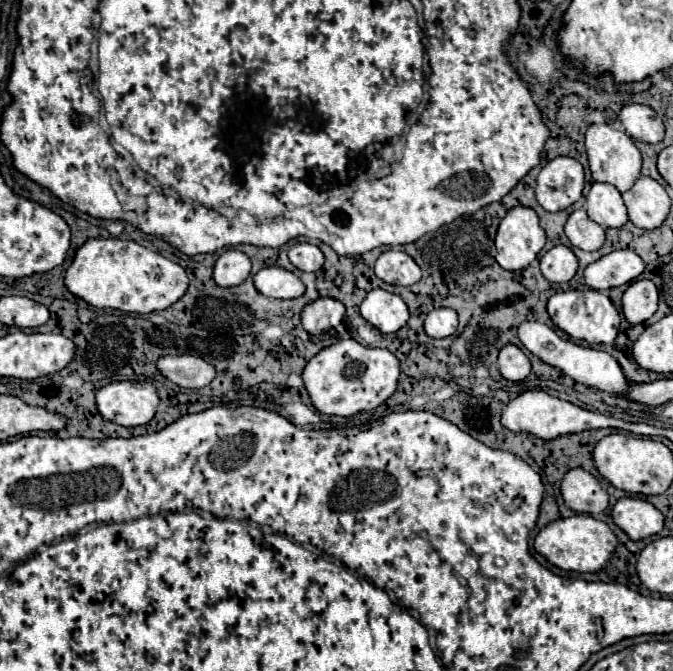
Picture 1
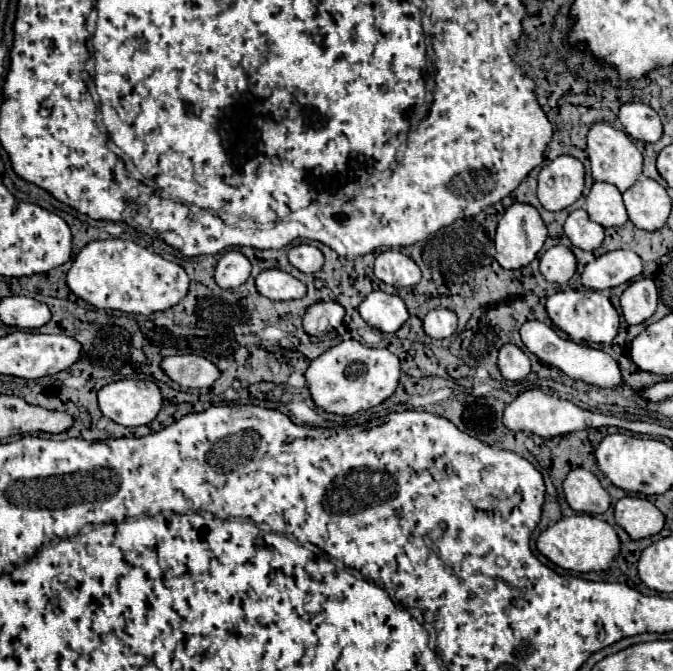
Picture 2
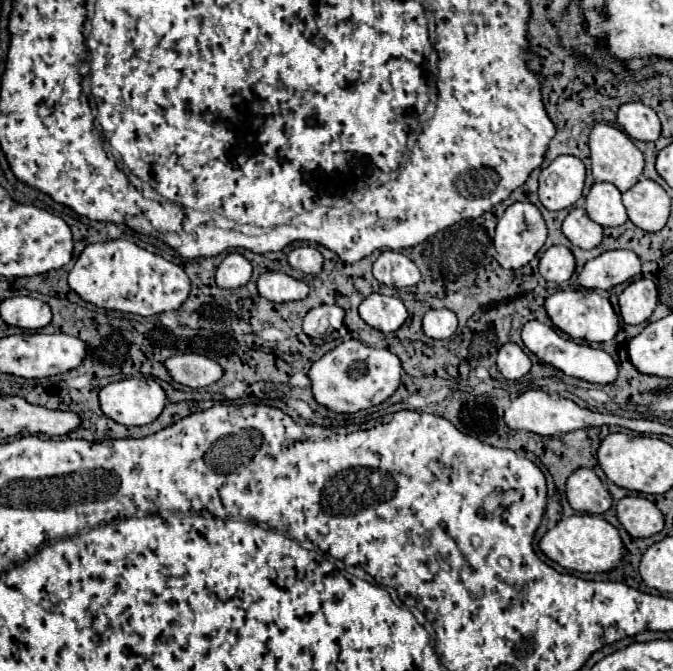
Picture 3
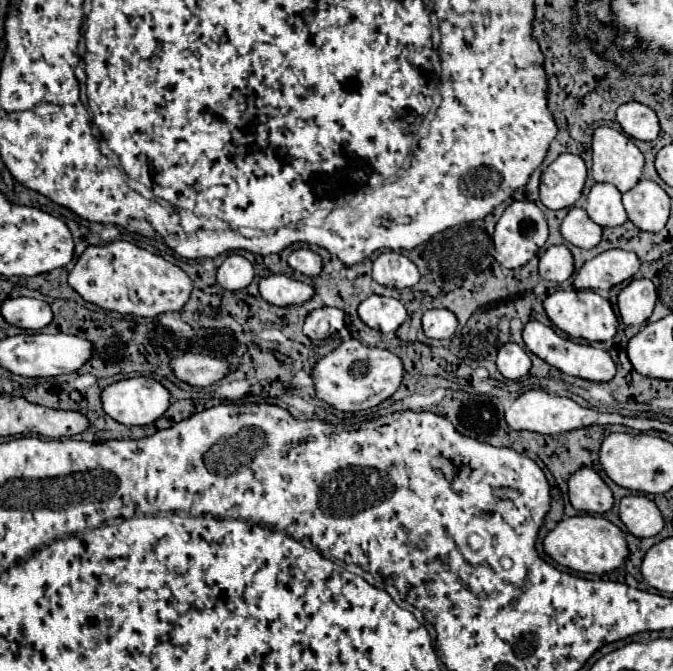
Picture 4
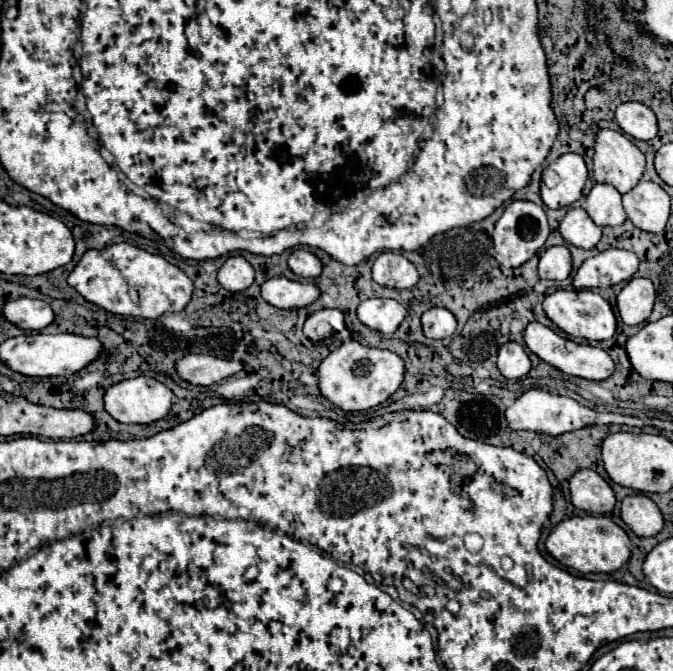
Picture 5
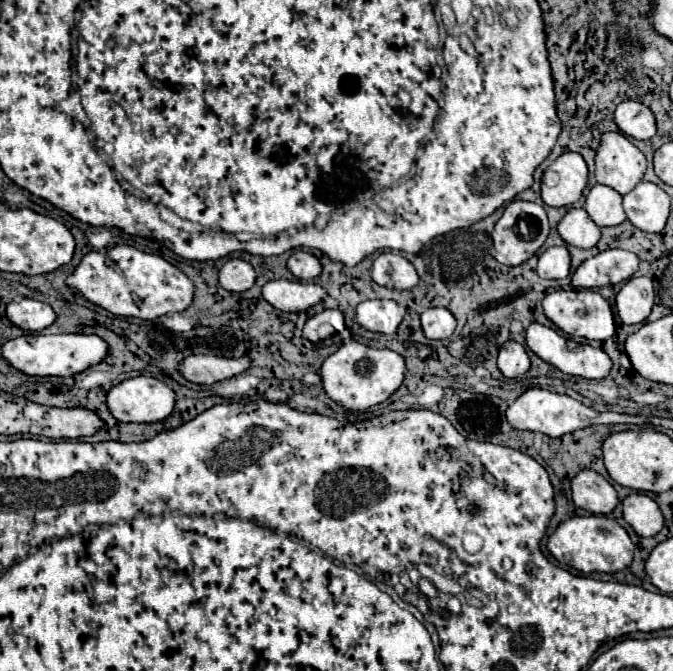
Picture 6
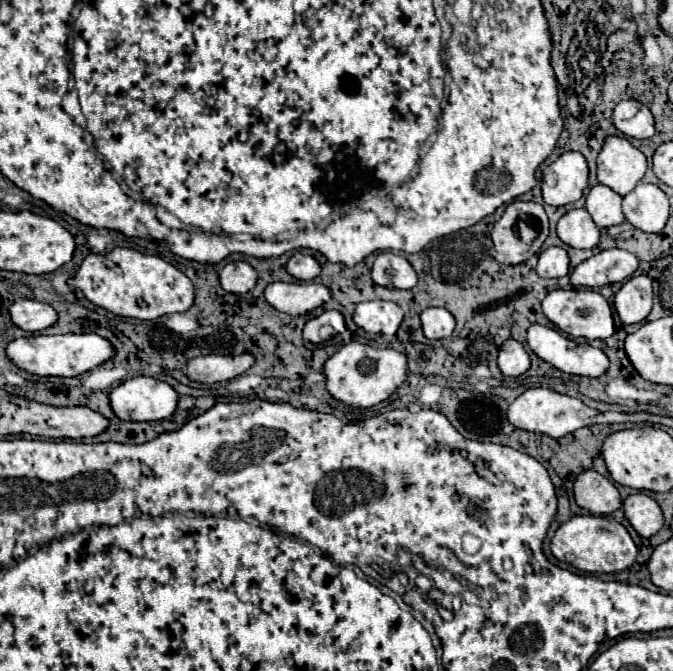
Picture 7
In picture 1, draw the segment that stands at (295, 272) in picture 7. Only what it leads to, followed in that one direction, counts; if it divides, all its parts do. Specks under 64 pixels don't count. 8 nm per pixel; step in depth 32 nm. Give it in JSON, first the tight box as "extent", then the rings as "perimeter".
{"extent":[288,242,324,272],"perimeter":[[[298,242],[288,250],[290,262],[302,272],[316,272],[324,264],[324,254],[310,242]]]}

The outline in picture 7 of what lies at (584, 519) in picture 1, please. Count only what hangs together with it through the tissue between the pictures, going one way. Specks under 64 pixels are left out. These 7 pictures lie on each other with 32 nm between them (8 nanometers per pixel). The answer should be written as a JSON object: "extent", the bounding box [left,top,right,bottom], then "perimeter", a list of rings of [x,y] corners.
{"extent":[550,514,638,574],"perimeter":[[[592,514],[572,516],[568,522],[560,524],[560,528],[550,540],[550,550],[560,562],[590,574],[626,570],[632,566],[638,552],[628,530],[622,524],[618,524],[612,516],[592,516]]]}

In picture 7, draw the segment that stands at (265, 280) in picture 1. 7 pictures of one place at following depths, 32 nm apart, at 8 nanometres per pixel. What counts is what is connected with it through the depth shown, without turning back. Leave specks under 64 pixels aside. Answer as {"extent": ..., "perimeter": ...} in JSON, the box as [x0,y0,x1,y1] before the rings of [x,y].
{"extent":[264,282,330,316],"perimeter":[[[272,282],[264,296],[276,310],[300,316],[322,306],[330,298],[330,290],[320,282]]]}

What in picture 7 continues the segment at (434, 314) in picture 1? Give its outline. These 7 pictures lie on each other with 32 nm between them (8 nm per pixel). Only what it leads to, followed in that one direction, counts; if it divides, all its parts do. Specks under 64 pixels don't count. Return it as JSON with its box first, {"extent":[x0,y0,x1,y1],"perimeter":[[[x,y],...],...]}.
{"extent":[420,308,456,340],"perimeter":[[[428,308],[420,314],[424,336],[430,340],[442,340],[452,336],[456,320],[446,308]]]}

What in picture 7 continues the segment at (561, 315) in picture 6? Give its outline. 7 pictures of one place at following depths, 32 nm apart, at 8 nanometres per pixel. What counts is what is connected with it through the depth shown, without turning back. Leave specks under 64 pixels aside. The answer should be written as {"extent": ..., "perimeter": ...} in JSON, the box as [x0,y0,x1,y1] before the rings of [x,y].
{"extent":[542,290,614,340],"perimeter":[[[552,290],[544,300],[542,300],[542,310],[546,318],[556,324],[562,332],[576,336],[576,338],[586,338],[586,340],[606,340],[614,334],[614,316],[610,310],[610,304],[606,302],[604,296],[600,296],[594,290]]]}

